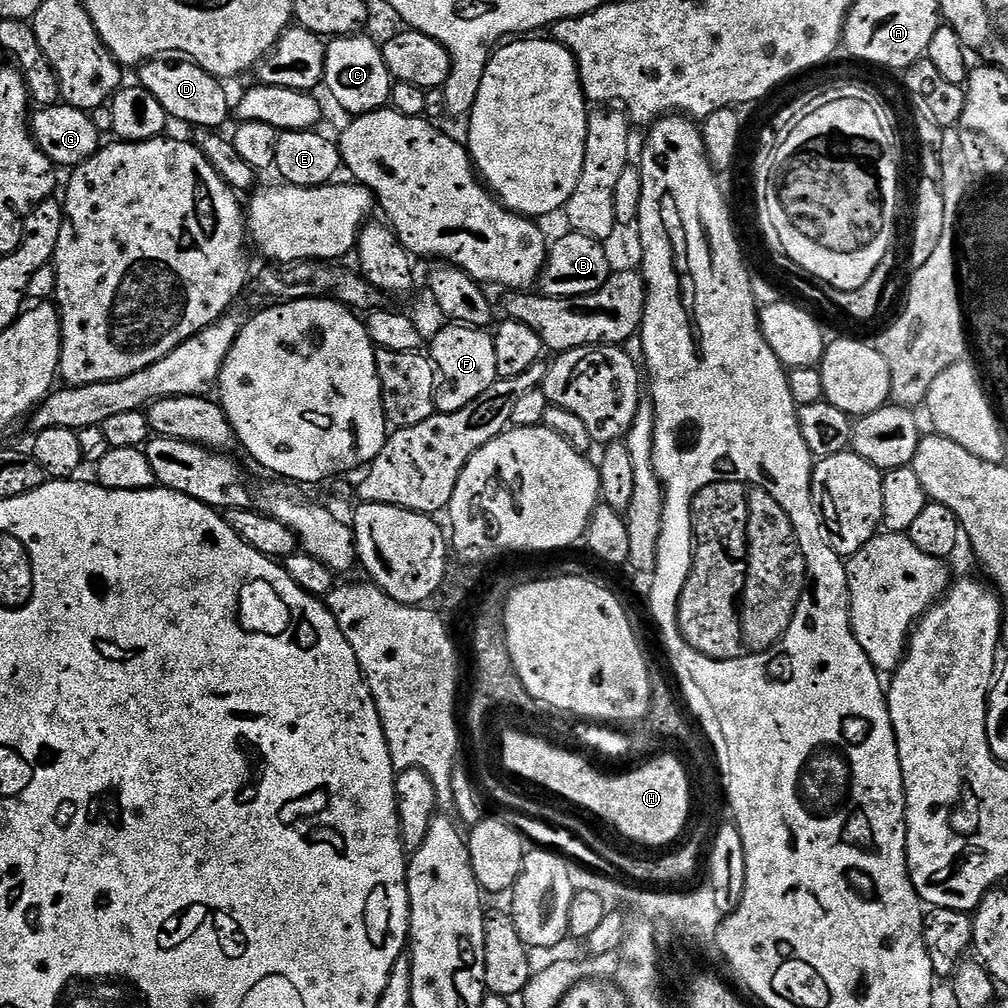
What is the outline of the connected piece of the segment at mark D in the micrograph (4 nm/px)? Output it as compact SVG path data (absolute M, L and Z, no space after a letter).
M157 58L145 60L139 65L139 87L154 94L158 102L162 102L162 110L173 120L181 120L184 124L197 124L200 130L220 130L230 120L230 100L224 93L219 79L211 76L201 64L195 64L187 58Z

